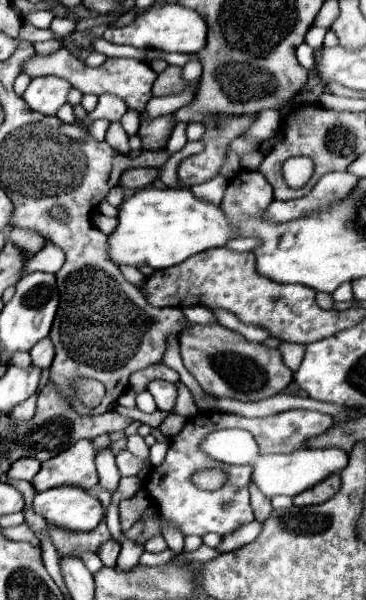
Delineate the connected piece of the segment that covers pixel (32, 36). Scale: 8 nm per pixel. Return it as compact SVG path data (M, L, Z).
M25 20L25 22L21 22L21 28L19 28L19 38L17 38L17 40L25 40L25 42L35 44L35 42L51 40L51 38L55 38L51 30L37 30L37 28L33 28L33 26Z

